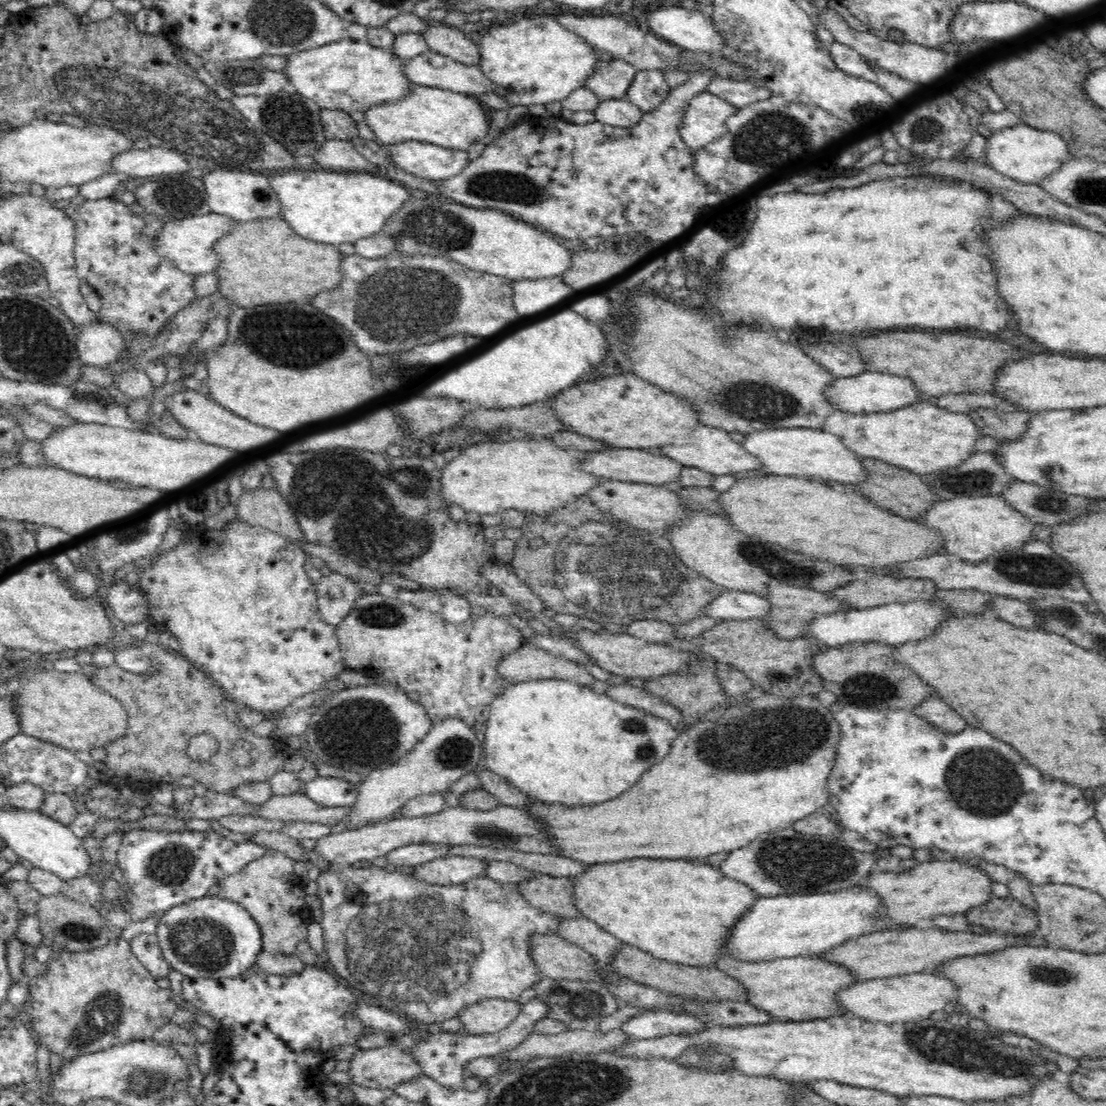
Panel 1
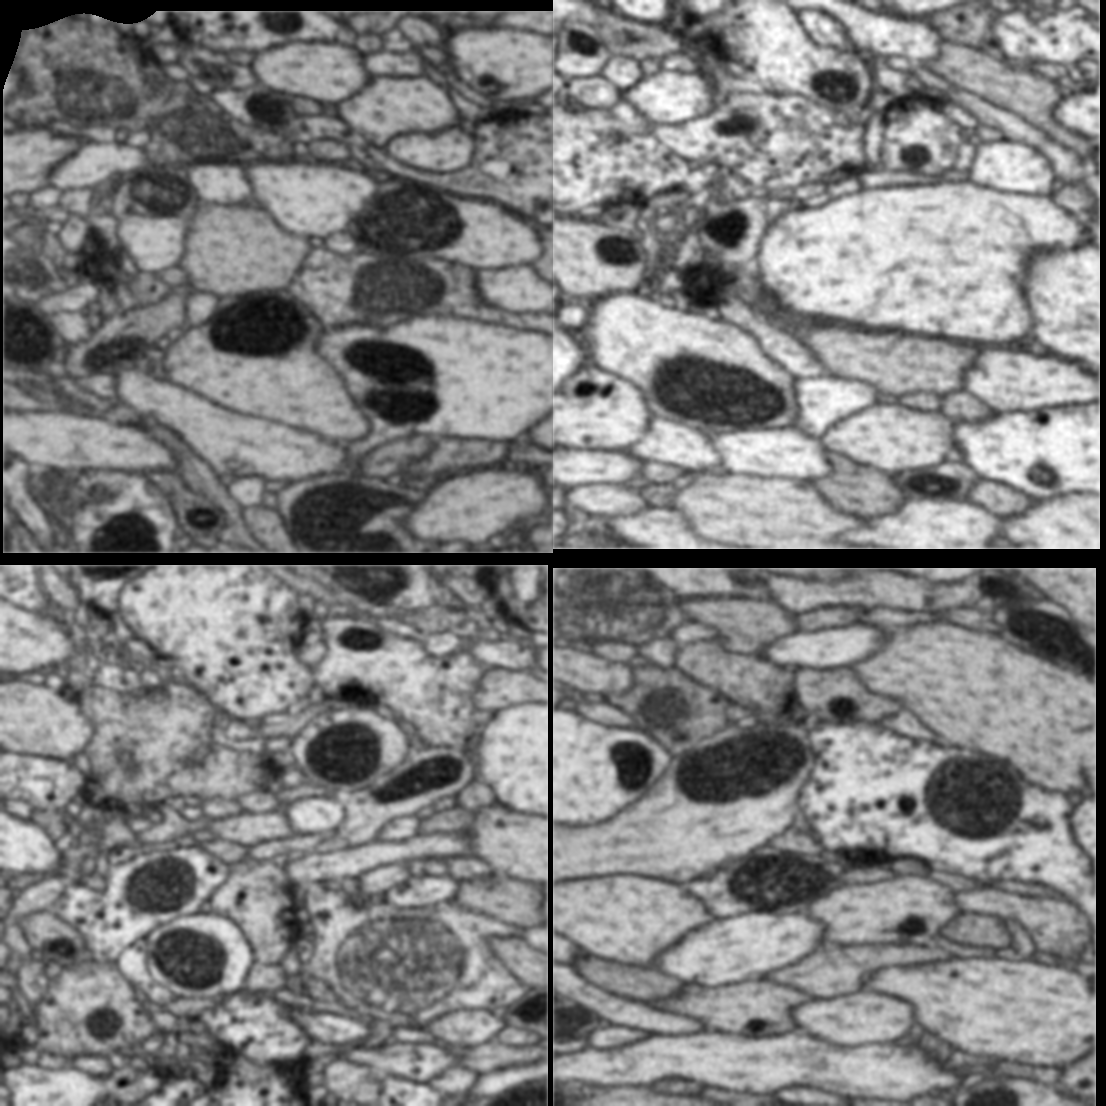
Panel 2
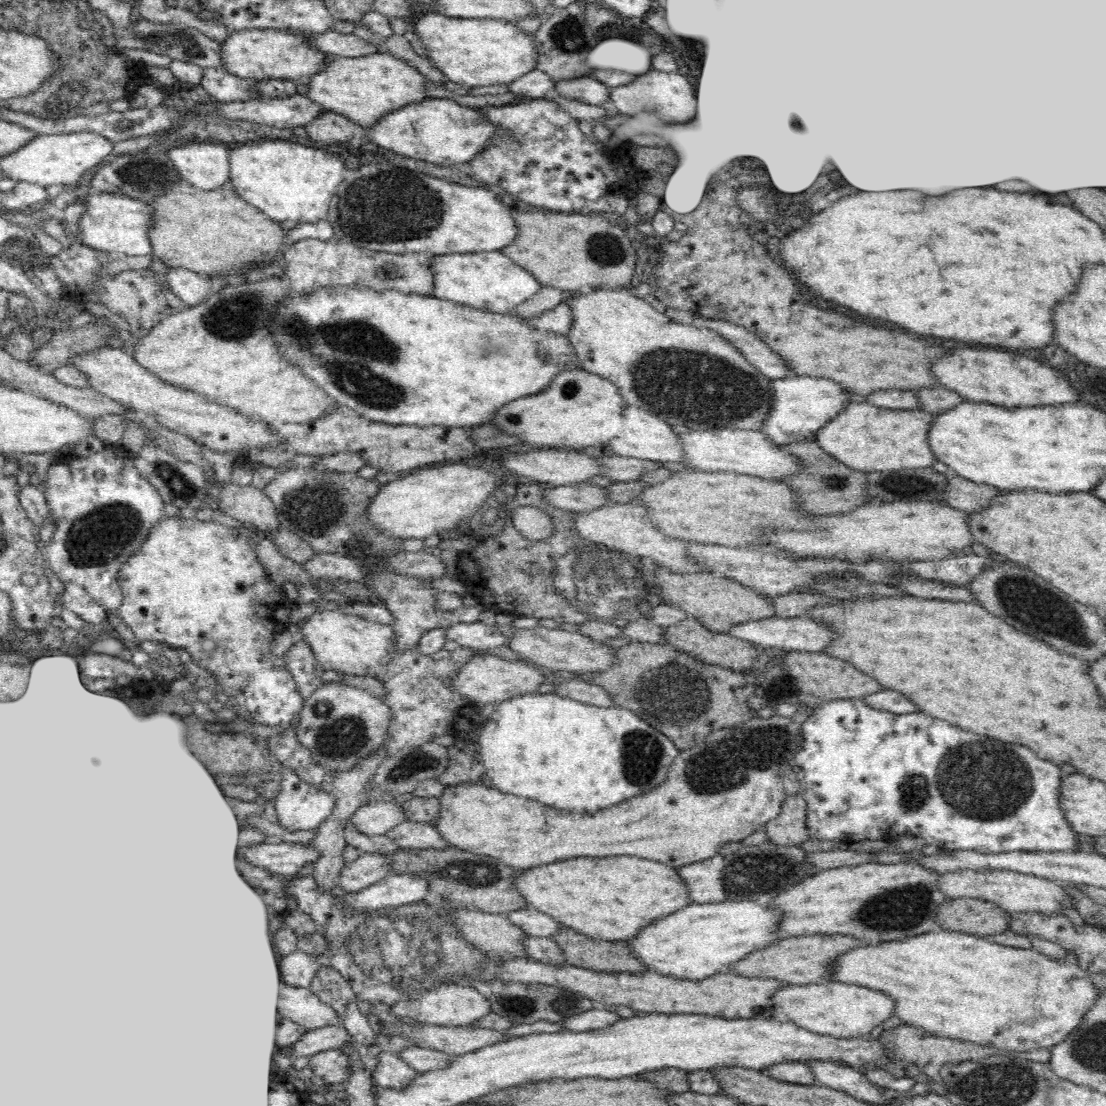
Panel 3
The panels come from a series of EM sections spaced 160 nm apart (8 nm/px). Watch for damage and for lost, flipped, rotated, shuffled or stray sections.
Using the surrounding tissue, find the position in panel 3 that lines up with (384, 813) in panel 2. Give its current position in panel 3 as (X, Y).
(389, 801)

